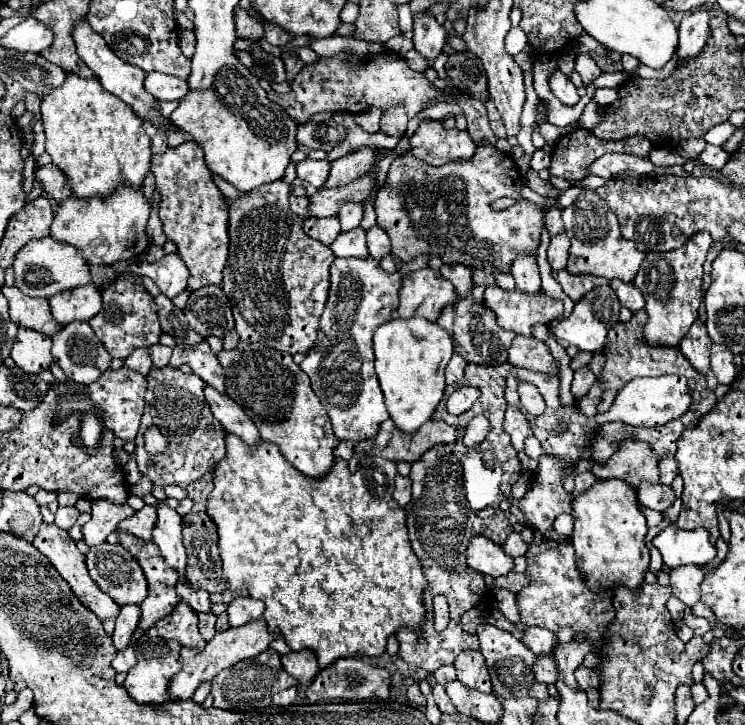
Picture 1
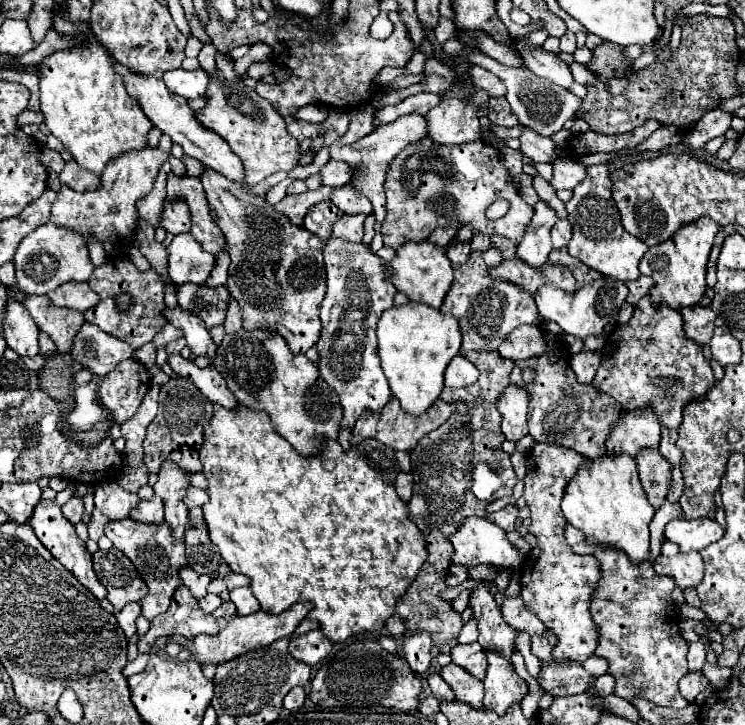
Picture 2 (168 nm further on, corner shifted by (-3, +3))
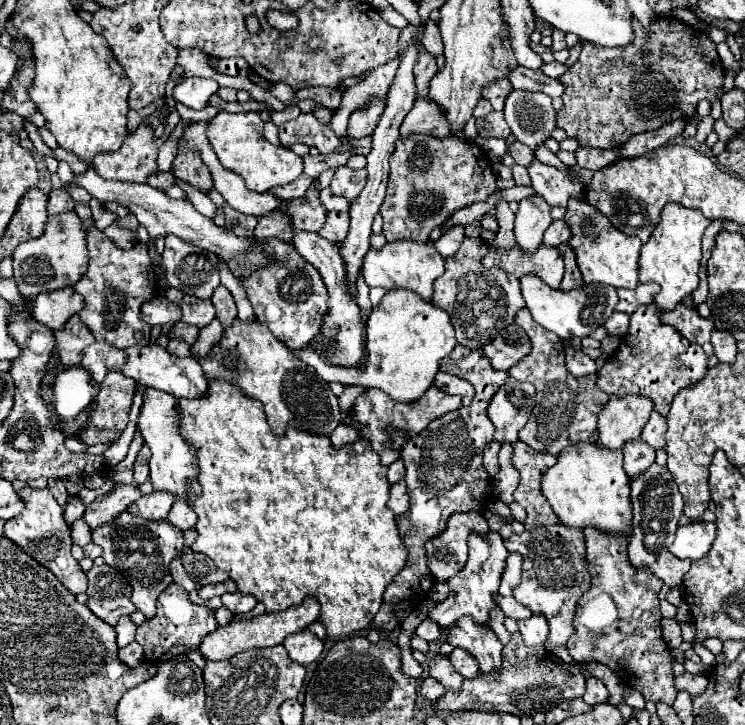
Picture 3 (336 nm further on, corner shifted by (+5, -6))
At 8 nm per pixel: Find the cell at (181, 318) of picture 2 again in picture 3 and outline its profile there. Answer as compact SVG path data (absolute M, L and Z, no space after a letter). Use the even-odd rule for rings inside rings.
M155 296L141 306L141 318L151 326L169 328L171 324L181 320L181 308L177 308L177 304L169 302L163 296Z

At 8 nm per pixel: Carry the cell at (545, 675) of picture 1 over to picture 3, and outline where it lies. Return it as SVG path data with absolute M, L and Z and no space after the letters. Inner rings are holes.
M533 614L529 620L521 620L517 624L519 624L519 630L521 630L525 644L543 646L543 642L547 640L547 634L549 634L549 626L547 626L547 620L543 616Z

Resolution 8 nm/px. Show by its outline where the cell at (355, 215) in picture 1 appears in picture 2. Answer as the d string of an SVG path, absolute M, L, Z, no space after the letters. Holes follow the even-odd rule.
M341 185L341 187L333 187L331 193L331 201L343 211L343 213L363 213L363 215L371 215L371 201L359 193L355 189L355 185Z

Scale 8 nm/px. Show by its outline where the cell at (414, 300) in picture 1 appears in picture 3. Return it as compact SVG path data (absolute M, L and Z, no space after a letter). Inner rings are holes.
M397 240L387 242L381 250L371 250L363 260L363 278L369 286L379 286L383 290L411 290L423 300L431 302L433 298L433 282L445 272L445 260L435 250L433 242L413 242L413 240Z

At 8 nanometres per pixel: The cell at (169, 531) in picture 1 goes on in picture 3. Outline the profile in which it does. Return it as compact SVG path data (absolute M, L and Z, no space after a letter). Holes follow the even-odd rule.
M147 388L143 394L143 406L141 406L141 414L137 420L137 426L141 428L143 440L145 444L151 448L151 458L149 458L149 468L151 468L151 482L153 482L153 492L169 492L173 496L177 496L177 500L185 500L189 498L189 492L193 492L195 496L199 496L201 488L195 486L195 472L197 472L197 458L195 458L195 450L181 438L179 430L177 430L177 398L155 390L155 388Z

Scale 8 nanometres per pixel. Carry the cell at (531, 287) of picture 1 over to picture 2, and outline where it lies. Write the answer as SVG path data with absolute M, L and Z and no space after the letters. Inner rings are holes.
M537 201L533 209L535 209L535 213L525 229L525 237L517 245L517 255L521 259L525 259L529 265L541 267L553 249L549 231L557 223L559 217L545 201Z

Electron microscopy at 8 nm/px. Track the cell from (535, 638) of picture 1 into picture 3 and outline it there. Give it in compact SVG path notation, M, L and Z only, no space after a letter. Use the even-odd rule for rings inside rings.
M497 594L495 602L497 602L497 606L503 610L505 616L515 618L515 620L527 620L527 618L533 614L529 608L525 608L523 604L519 604L513 596L507 596L507 598L505 598L505 596L499 596L499 594Z

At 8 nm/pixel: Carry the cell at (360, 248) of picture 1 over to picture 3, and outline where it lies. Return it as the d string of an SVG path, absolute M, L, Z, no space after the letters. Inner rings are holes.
M329 212L327 222L319 234L325 236L327 240L343 242L347 236L347 230L349 230L349 212Z

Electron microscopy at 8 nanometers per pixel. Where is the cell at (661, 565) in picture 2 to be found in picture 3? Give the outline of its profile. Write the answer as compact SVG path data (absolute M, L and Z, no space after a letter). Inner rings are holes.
M653 464L639 478L631 480L631 504L633 504L633 538L629 542L629 560L635 568L649 568L659 580L669 588L677 588L683 582L683 576L689 572L691 562L679 560L673 556L665 542L673 542L677 520L683 512L683 496L673 482L673 476L667 468Z

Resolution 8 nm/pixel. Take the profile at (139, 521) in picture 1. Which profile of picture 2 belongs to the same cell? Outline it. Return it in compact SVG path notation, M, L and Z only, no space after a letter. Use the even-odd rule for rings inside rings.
M153 495L151 499L139 501L139 505L133 507L129 517L137 519L141 523L161 523L163 521L163 511L165 511L163 501L157 495Z

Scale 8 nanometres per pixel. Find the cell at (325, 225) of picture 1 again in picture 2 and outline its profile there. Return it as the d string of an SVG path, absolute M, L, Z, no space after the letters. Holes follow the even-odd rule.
M321 201L317 205L313 205L307 215L305 215L305 229L315 233L319 239L329 239L333 223L343 215L343 211L339 207L335 207L331 201Z

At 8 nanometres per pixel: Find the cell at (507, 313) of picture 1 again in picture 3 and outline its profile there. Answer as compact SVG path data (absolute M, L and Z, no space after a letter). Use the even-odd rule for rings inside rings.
M517 246L507 254L489 252L483 258L483 266L487 268L497 266L517 278L533 274L541 278L545 284L551 284L551 288L555 290L561 288L561 280L563 280L563 260L557 248L541 246L535 254L523 254Z

